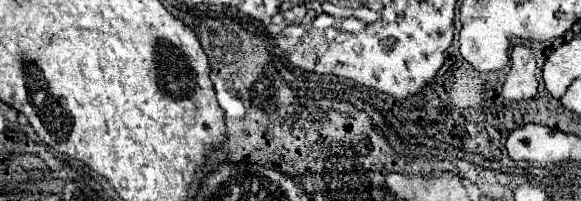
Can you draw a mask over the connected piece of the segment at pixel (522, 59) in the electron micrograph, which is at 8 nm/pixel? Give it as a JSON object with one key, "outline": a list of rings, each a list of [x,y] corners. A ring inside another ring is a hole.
{"outline":[[[530,43],[512,47],[510,71],[506,75],[502,95],[508,101],[526,101],[536,95],[536,57]]]}

